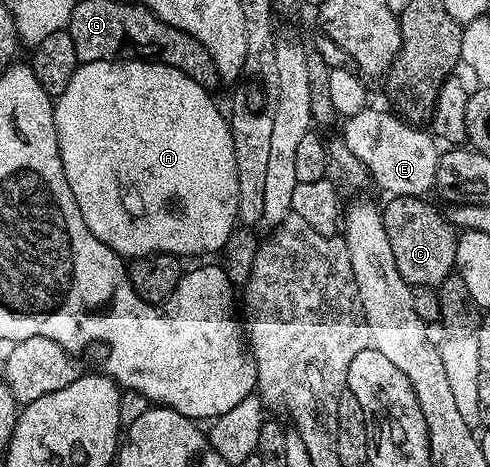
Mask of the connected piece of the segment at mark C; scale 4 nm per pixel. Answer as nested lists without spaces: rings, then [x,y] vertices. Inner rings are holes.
[[[389,197],[381,209],[383,227],[387,231],[387,239],[391,242],[391,251],[395,255],[395,267],[399,267],[399,275],[410,285],[432,285],[443,283],[454,272],[456,266],[456,245],[458,230],[454,229],[448,216],[441,213],[425,197]]]

